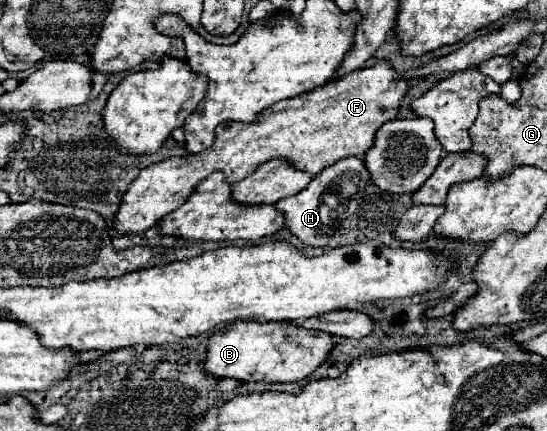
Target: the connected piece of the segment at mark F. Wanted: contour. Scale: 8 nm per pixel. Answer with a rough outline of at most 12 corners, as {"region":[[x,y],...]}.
{"region":[[388,59],[226,121],[146,167],[118,233],[142,233],[212,171],[286,157],[306,173],[374,145],[410,81]]}

